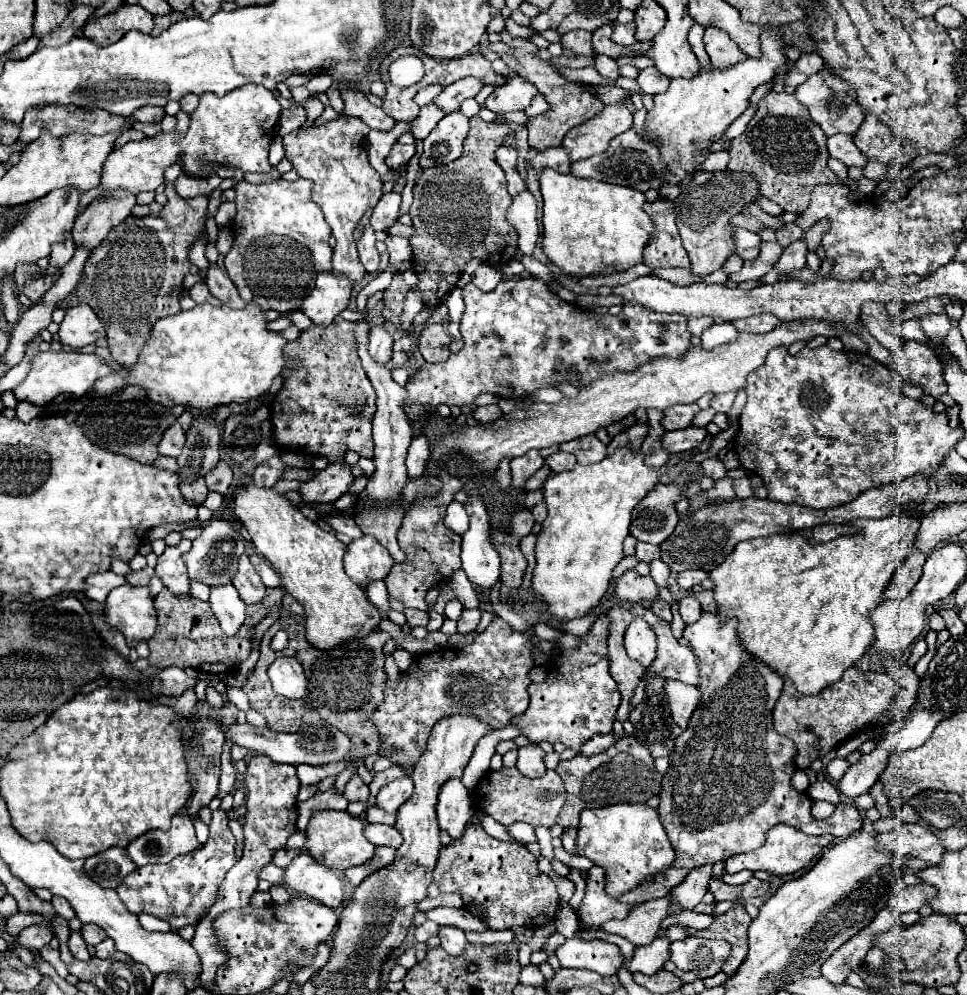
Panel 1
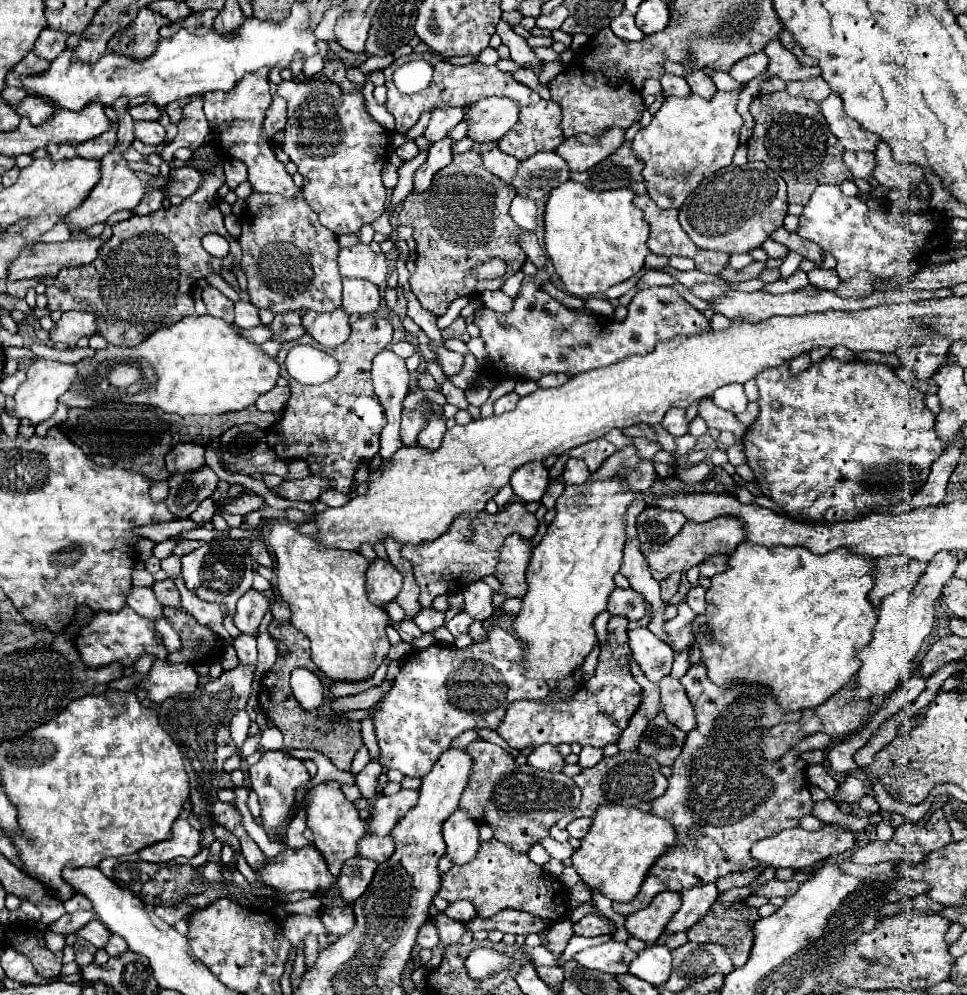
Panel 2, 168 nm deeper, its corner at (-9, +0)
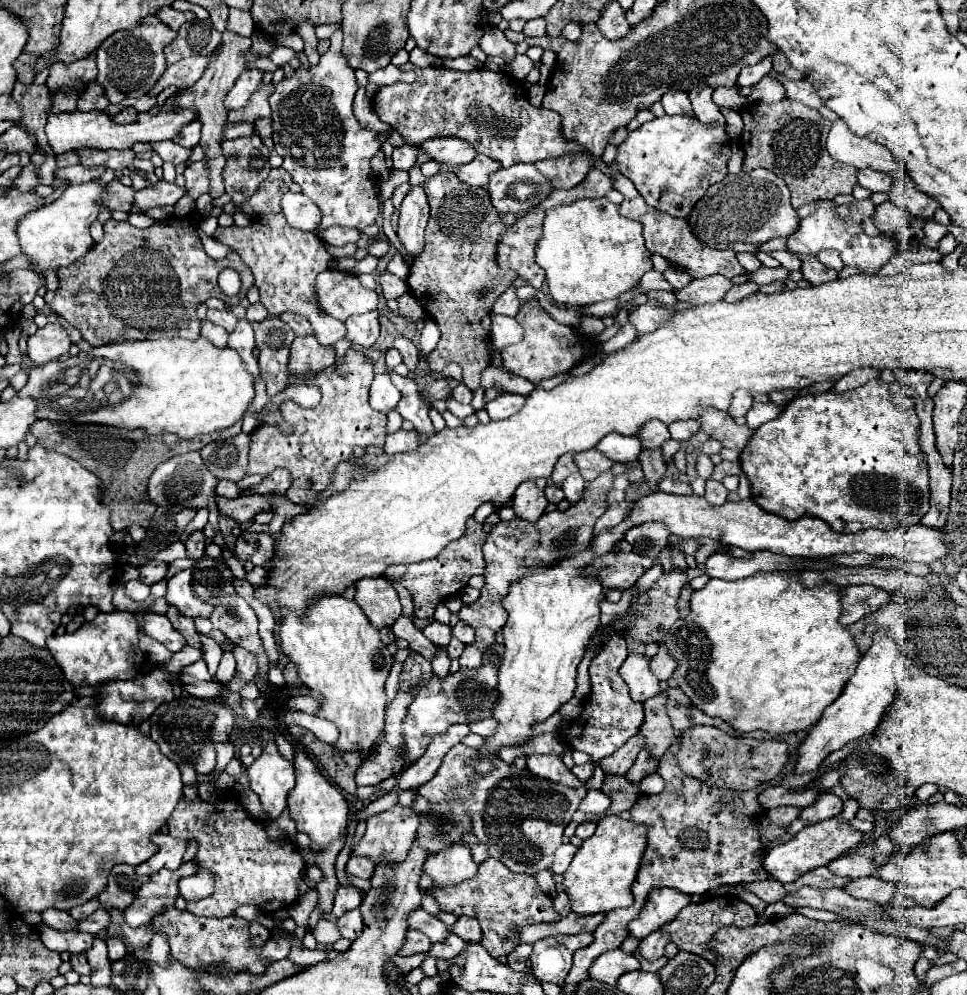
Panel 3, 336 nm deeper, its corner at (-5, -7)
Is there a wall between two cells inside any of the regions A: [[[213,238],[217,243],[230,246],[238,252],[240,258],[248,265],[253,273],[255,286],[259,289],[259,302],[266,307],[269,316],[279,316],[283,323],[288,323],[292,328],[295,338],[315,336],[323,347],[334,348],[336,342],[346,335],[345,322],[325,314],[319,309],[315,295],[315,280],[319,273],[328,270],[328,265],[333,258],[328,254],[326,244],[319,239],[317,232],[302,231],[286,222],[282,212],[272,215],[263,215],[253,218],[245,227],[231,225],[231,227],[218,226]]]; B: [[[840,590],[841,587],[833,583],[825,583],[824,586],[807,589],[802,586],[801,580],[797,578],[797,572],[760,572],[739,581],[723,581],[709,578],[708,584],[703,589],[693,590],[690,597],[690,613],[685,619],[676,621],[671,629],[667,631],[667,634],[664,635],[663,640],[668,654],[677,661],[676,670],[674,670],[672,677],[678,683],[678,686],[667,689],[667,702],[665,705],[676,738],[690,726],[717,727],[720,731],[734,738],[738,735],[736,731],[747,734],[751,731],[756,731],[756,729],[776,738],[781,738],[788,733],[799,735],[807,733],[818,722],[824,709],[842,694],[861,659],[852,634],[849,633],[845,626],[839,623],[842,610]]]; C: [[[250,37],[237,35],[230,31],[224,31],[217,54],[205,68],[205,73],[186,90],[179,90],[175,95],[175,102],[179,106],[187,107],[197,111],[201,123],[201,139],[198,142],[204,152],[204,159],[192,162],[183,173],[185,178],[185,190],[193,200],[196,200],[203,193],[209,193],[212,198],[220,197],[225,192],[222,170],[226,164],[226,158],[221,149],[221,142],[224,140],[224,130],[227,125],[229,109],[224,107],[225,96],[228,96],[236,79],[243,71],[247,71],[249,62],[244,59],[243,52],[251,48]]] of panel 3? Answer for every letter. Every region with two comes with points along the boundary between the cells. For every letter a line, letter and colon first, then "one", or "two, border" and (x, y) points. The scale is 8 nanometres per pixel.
A: two, border (279, 316), (286, 311), (301, 314), (310, 323), (315, 335)
B: two, border (677, 687), (694, 706), (709, 716), (719, 717), (736, 730)
C: two, border (204, 157), (208, 171), (209, 192)

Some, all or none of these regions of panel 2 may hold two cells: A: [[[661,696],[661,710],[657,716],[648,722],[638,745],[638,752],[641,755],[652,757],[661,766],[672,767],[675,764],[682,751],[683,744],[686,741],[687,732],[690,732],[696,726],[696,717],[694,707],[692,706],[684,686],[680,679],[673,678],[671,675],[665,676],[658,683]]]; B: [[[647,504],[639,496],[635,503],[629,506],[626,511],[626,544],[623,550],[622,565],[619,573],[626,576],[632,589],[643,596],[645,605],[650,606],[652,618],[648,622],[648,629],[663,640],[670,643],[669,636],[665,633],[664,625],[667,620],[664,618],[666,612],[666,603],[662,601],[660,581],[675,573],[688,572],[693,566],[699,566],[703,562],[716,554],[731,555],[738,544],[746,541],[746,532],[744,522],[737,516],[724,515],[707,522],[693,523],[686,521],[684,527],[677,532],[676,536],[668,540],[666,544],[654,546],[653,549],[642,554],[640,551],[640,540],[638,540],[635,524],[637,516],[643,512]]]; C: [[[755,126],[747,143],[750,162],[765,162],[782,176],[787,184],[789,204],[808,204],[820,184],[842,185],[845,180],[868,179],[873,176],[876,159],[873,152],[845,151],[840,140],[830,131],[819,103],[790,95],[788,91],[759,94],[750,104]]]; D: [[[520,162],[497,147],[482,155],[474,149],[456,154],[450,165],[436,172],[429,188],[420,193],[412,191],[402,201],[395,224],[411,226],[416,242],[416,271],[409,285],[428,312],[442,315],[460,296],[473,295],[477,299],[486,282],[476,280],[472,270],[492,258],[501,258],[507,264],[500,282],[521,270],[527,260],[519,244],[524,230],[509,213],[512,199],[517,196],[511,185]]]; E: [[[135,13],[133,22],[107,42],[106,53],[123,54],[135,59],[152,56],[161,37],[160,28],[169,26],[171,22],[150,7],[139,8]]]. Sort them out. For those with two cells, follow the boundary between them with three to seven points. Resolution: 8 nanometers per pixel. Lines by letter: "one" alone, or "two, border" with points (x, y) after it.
A: two, border (662, 708), (663, 713), (686, 733)
B: two, border (645, 555), (651, 575), (659, 582)
C: two, border (844, 150), (842, 161), (854, 178)
D: two, border (481, 155), (480, 162), (485, 167), (511, 184)
E: one

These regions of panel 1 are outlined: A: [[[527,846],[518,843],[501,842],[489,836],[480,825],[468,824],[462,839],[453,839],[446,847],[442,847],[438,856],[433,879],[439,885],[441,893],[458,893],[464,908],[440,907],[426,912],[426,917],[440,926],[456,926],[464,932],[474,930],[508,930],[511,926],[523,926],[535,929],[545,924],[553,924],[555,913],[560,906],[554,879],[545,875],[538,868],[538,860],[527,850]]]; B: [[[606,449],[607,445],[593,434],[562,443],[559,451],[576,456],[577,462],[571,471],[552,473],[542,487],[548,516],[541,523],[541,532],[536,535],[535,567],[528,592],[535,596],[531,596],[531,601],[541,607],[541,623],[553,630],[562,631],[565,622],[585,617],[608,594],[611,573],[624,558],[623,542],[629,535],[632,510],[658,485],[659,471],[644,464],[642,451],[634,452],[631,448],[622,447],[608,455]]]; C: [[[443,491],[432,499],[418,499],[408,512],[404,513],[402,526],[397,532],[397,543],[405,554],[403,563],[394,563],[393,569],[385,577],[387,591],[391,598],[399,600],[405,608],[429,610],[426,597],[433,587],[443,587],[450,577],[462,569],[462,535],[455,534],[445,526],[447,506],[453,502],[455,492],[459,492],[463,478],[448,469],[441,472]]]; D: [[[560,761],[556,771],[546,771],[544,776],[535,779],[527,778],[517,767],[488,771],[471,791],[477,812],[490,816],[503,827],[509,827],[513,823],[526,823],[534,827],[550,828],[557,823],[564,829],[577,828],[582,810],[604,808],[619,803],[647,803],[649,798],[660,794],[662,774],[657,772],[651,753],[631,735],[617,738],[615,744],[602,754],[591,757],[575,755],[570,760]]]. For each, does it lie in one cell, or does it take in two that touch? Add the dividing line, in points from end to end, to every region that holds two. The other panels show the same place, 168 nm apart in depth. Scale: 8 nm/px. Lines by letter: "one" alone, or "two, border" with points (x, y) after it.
A: two, border (464, 906), (472, 915), (479, 917), (490, 927)
B: two, border (608, 455), (595, 463), (576, 464)
C: one
D: two, border (556, 770), (556, 773), (563, 782), (566, 793), (565, 802), (556, 815), (556, 822)

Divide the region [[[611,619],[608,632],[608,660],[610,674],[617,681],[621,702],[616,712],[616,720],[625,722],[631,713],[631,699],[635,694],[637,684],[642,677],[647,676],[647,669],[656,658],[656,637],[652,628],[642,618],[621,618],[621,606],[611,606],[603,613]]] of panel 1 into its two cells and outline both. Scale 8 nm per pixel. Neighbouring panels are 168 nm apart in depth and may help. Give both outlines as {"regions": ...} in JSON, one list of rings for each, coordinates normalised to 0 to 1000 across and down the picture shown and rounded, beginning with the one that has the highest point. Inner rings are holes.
{"regions":[[[[632,609],[624,616],[632,622],[629,635],[629,663],[631,677],[638,684],[642,706],[637,716],[637,724],[646,726],[653,717],[653,703],[659,687],[669,679],[669,672],[648,659],[645,650],[645,636],[656,621],[642,621],[642,609]]],[[[656,621],[645,636],[648,659],[670,672],[678,661],[678,640],[664,621]]]]}

